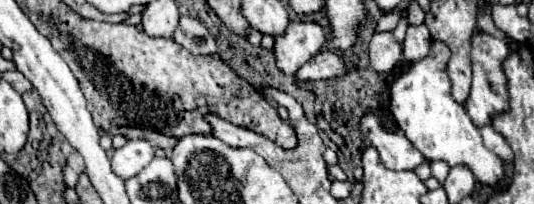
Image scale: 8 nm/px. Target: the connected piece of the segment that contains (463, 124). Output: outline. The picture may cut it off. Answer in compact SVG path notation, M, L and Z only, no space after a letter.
M433 41L429 55L413 63L391 83L389 109L399 129L425 155L425 159L429 161L441 159L451 167L459 163L469 165L477 181L485 185L495 185L503 177L503 161L483 145L479 127L471 121L465 107L453 99L451 81L445 71L447 61L449 61L449 47L443 41Z

